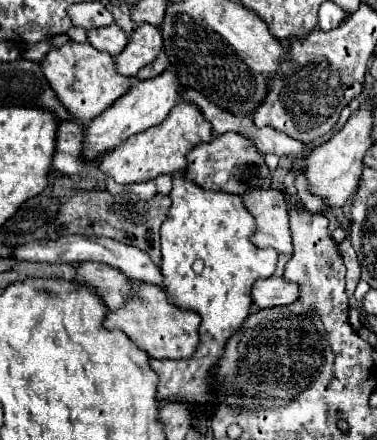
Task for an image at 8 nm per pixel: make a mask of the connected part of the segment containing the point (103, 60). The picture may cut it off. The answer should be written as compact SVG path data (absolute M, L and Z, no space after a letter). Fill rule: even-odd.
M67 42L61 48L51 50L43 58L41 68L61 104L81 124L89 124L91 120L95 120L131 88L131 78L117 72L115 58L107 52L95 50L91 44Z

